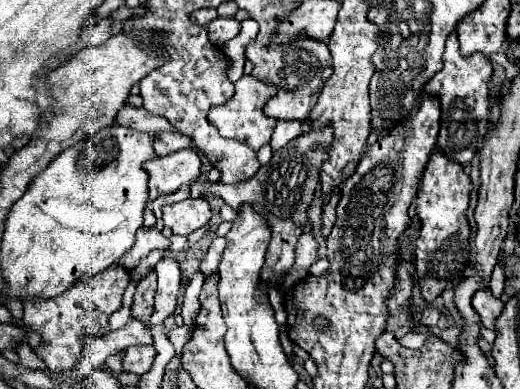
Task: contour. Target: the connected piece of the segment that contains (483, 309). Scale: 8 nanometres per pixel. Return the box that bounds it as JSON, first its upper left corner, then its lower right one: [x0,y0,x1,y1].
[472,287,504,329]

